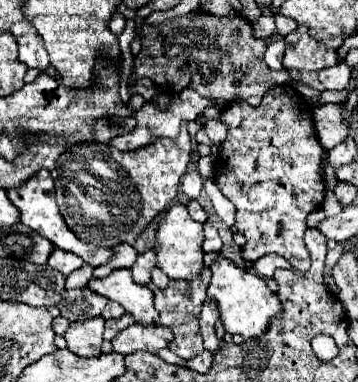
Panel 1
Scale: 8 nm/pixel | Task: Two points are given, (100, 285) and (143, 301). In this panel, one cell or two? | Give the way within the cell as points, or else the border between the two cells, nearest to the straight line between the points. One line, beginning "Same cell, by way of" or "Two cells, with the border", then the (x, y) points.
Same cell, by way of (121, 288)

